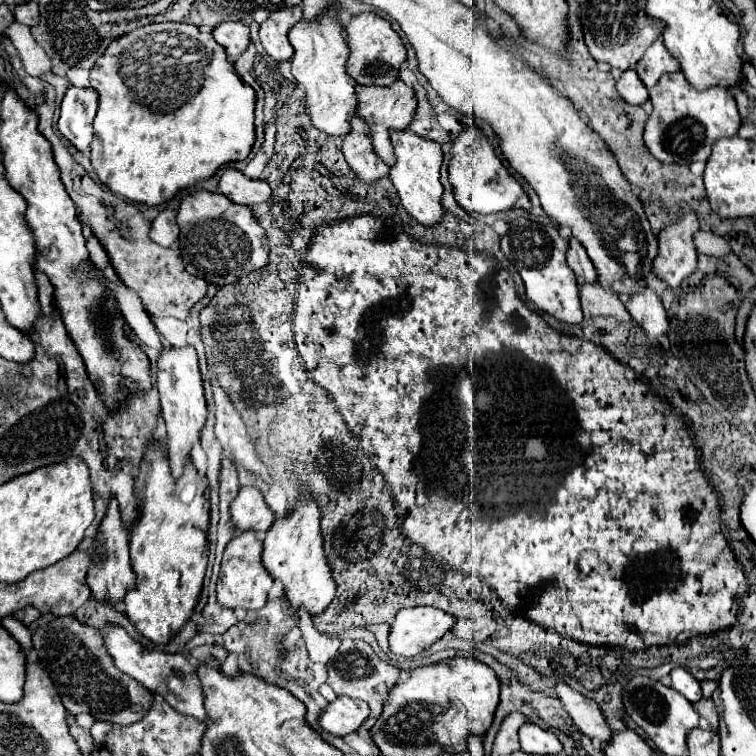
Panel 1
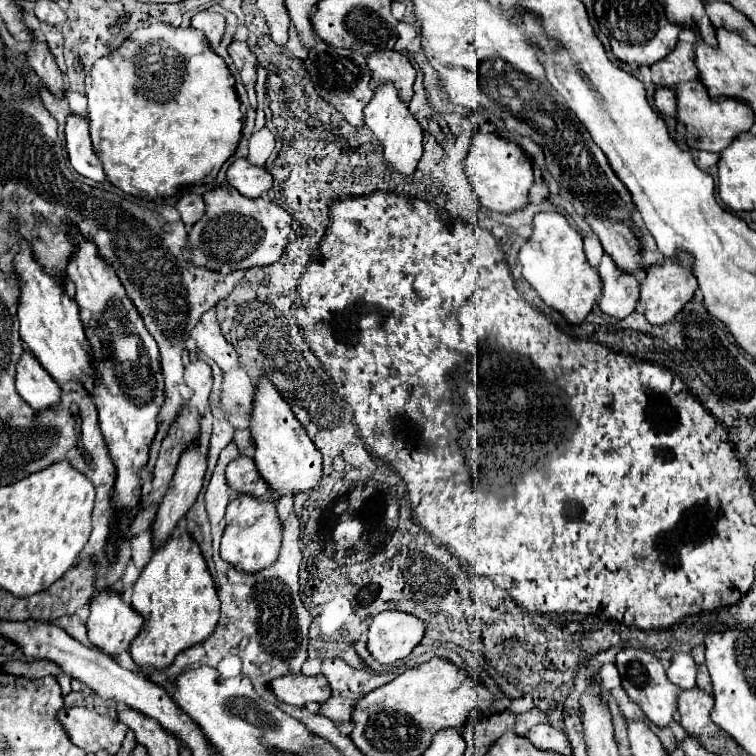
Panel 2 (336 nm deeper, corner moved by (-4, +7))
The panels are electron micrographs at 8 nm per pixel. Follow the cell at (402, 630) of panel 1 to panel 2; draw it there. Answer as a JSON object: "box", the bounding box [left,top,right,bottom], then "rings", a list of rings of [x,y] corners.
{"box":[368,612,426,664],"rings":[[[380,612],[368,630],[368,650],[380,664],[406,658],[424,638],[426,626],[414,614]]]}

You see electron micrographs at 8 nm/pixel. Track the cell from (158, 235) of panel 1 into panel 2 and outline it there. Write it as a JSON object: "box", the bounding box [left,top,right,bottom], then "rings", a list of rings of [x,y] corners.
{"box":[176,192,204,228],"rings":[[[186,192],[176,202],[176,210],[182,214],[182,222],[186,224],[186,228],[192,228],[204,214],[204,200],[198,194]]]}

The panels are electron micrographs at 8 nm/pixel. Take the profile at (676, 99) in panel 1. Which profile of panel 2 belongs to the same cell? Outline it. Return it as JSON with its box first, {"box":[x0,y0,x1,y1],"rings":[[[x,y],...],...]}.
{"box":[674,80,754,152],"rings":[[[700,80],[682,82],[674,88],[678,98],[678,110],[676,110],[676,134],[686,142],[690,150],[706,150],[706,152],[720,152],[724,150],[732,138],[740,132],[748,132],[754,124],[754,112],[748,104],[726,98],[720,102],[714,102],[708,98],[706,86],[700,84]]]}

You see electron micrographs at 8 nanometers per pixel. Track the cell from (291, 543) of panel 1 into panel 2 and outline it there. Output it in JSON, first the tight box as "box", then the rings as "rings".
{"box":[252,380,324,500],"rings":[[[262,380],[256,388],[256,400],[252,408],[252,436],[256,440],[256,468],[266,480],[268,488],[278,494],[278,500],[284,496],[310,494],[318,488],[324,470],[322,470],[322,454],[308,438],[302,424],[294,418],[290,406],[280,396],[280,392],[268,382]]]}

